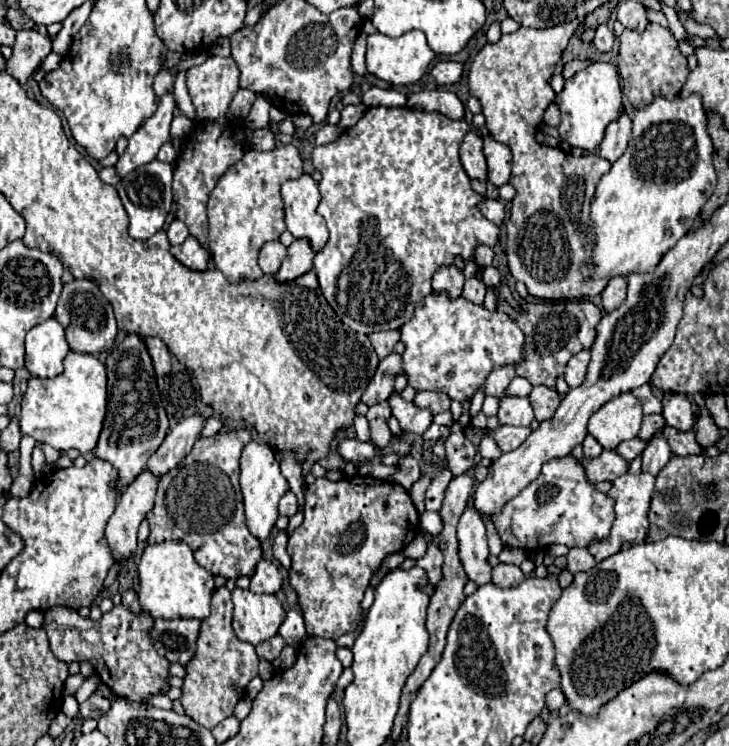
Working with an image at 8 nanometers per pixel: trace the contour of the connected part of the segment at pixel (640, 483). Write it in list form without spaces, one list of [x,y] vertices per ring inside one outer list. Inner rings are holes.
[[[626,472],[626,474],[618,476],[616,480],[612,480],[612,488],[608,490],[608,496],[614,500],[616,518],[614,518],[610,536],[600,540],[600,542],[592,542],[588,546],[588,552],[594,556],[596,562],[602,562],[604,558],[616,554],[618,546],[622,546],[622,544],[644,544],[644,542],[648,542],[648,528],[650,528],[648,508],[650,508],[652,492],[654,492],[654,476],[650,472],[640,472],[640,474]]]

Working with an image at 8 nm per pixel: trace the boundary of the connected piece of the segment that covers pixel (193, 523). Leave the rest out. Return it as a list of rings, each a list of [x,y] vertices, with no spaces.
[[[246,428],[200,438],[192,452],[172,472],[160,478],[156,506],[146,516],[150,522],[150,544],[182,540],[192,548],[196,562],[214,576],[222,576],[226,580],[252,576],[262,558],[262,550],[260,542],[246,528],[242,494],[238,486],[238,460],[244,444],[250,440],[252,434]]]

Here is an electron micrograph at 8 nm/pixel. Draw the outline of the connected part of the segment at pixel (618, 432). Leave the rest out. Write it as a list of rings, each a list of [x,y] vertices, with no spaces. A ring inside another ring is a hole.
[[[624,392],[590,416],[588,432],[602,444],[604,450],[614,450],[620,442],[638,436],[642,418],[640,400],[636,400],[632,392]]]

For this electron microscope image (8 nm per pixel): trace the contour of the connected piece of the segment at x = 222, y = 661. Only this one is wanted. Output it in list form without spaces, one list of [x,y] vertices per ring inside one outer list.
[[[226,586],[218,588],[212,596],[212,614],[202,620],[196,656],[186,666],[186,678],[182,686],[182,706],[186,714],[196,720],[200,726],[212,730],[218,722],[232,716],[236,702],[244,696],[246,684],[258,676],[258,656],[254,646],[248,642],[240,642],[230,626],[232,622],[231,592]]]

